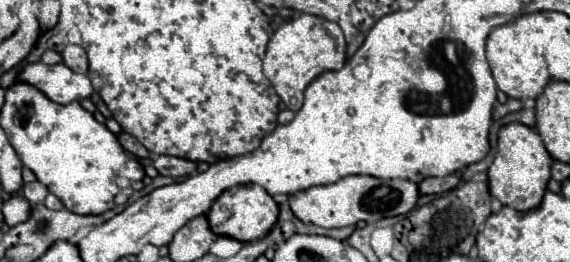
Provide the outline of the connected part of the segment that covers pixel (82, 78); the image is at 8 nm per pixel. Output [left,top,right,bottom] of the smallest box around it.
[17,61,93,105]

